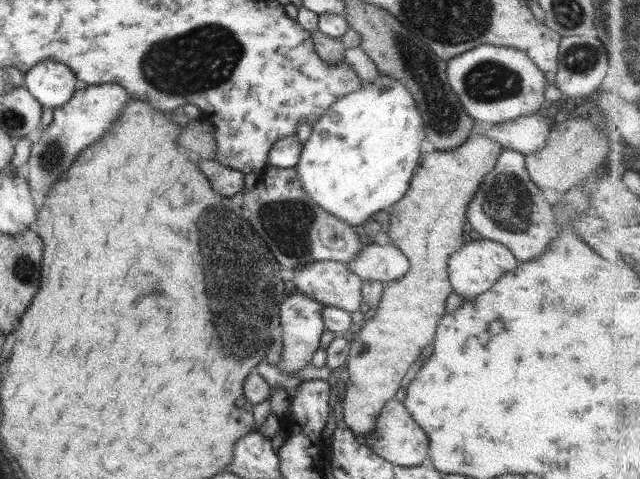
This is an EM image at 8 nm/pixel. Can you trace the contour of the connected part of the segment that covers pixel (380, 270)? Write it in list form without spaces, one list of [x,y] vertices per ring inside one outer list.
[[[393,244],[362,246],[358,256],[347,266],[362,280],[376,280],[382,284],[400,279],[408,271],[410,262]]]

